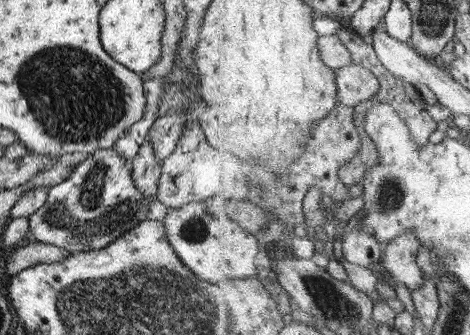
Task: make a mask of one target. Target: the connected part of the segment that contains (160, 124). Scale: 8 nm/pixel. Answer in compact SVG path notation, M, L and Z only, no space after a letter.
M176 110L157 117L149 127L147 136L157 160L162 161L172 153L176 142L180 139L183 123L185 123L185 111Z

